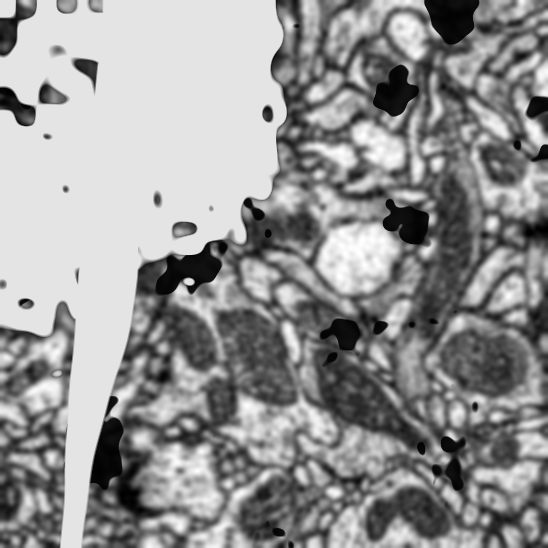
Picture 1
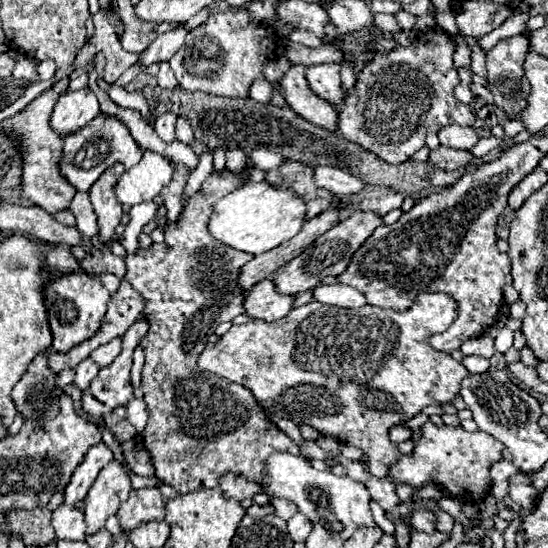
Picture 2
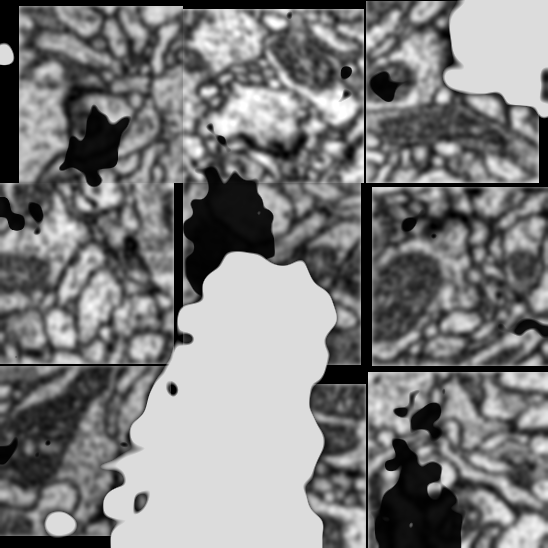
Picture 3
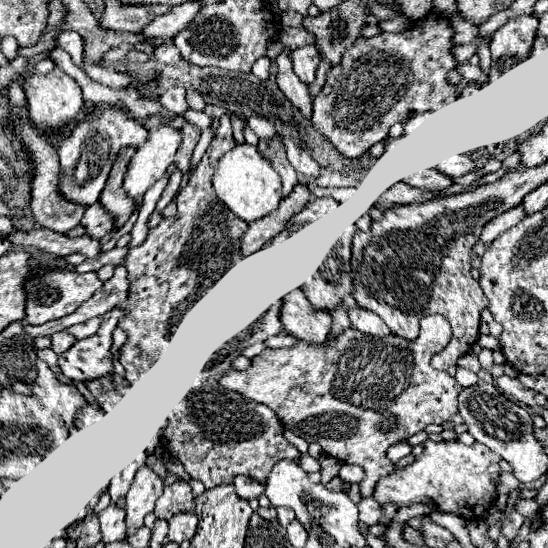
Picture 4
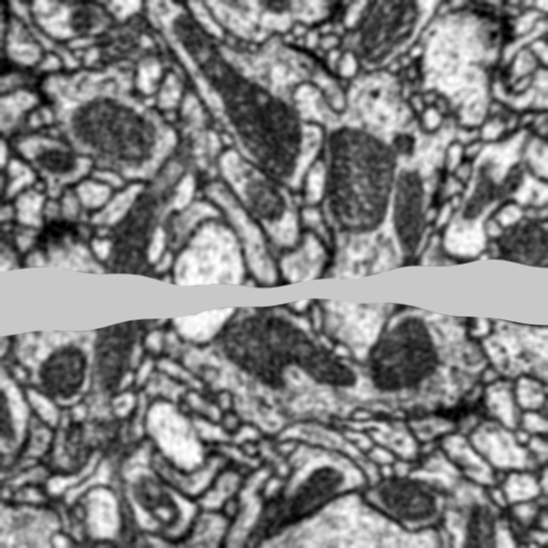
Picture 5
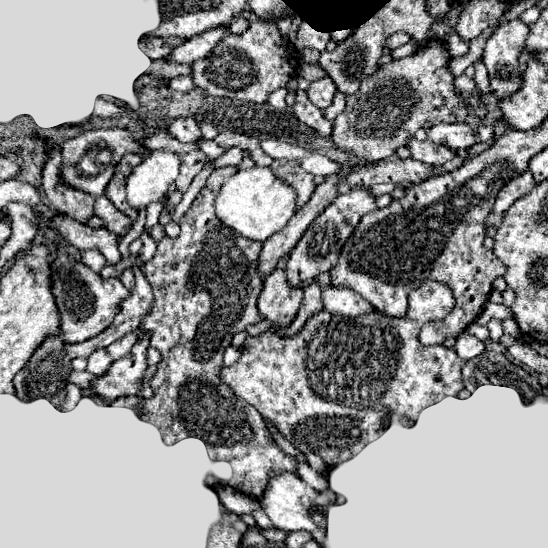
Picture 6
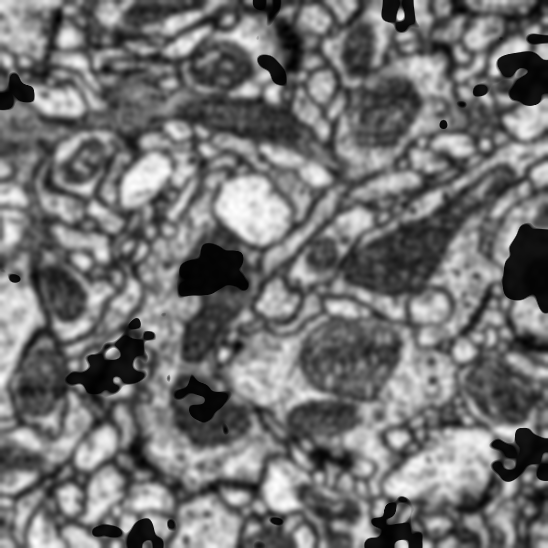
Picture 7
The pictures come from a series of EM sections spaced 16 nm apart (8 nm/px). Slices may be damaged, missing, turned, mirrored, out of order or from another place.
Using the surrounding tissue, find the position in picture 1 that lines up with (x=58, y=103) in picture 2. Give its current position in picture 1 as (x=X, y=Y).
(x=411, y=12)

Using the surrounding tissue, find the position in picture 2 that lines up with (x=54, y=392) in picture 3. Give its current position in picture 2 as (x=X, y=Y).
(x=445, y=203)

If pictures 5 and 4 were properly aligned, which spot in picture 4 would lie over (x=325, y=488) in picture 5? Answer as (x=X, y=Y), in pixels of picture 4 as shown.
(x=38, y=295)

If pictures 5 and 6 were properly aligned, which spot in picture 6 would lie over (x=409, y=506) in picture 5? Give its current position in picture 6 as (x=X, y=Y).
(x=39, y=379)

